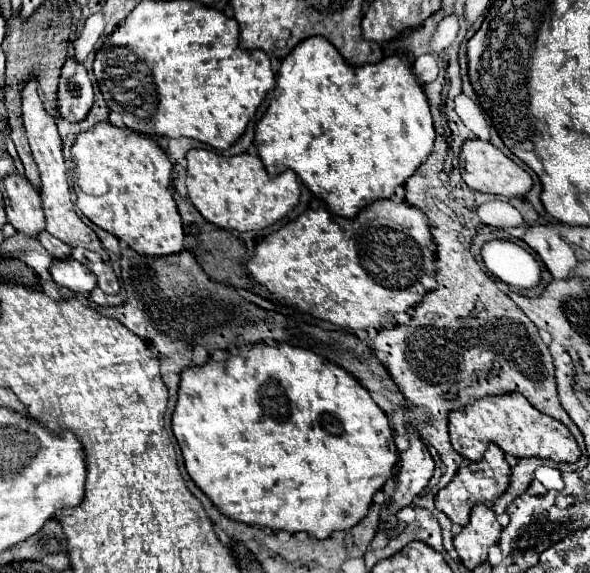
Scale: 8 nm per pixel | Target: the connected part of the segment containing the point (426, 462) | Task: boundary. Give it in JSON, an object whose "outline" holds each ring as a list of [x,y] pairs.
{"outline":[[[409,425],[407,433],[409,433],[411,445],[405,453],[401,453],[401,471],[397,475],[397,489],[387,507],[387,519],[385,523],[381,523],[387,529],[395,529],[399,525],[397,513],[415,501],[415,497],[427,487],[435,469],[435,463],[427,451],[427,445],[417,433],[417,429]]]}

